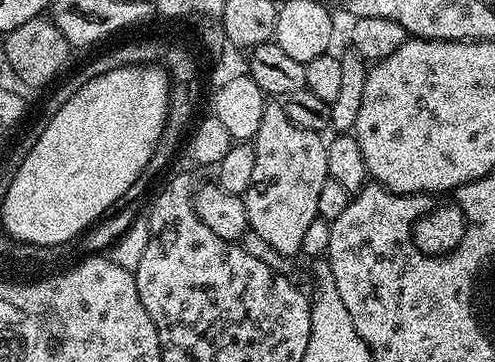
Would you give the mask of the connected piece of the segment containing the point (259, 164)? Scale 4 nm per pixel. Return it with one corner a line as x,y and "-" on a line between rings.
268,102
265,114
261,114
261,126
257,126
253,147
253,178
249,178
249,186
242,195
248,229
261,234
278,254
298,257
307,227
319,214
317,197
321,195
321,186
329,179
324,137
297,126
282,103

